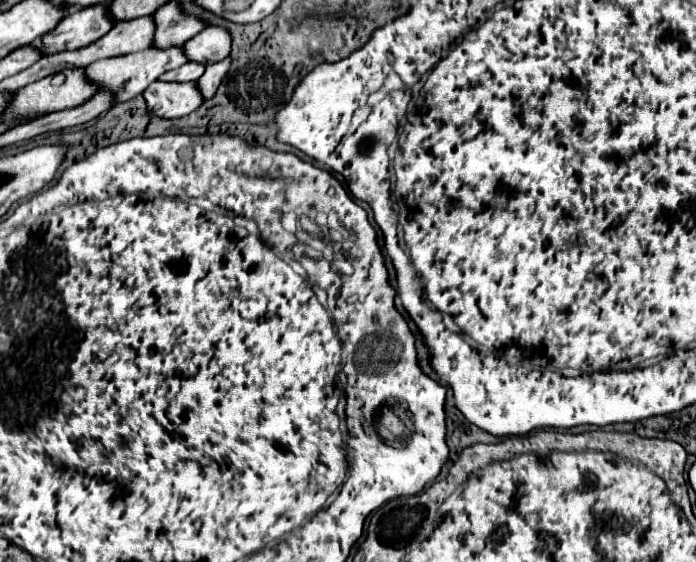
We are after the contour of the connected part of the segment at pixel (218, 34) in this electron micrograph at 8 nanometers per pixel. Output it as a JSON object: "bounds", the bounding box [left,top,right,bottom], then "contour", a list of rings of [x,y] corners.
{"bounds":[184,28,230,64],"contour":[[[206,28],[184,44],[188,62],[214,64],[230,54],[230,34],[224,28]]]}

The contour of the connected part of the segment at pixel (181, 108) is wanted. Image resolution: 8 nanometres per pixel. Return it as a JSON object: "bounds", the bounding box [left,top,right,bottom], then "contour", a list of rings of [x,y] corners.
{"bounds":[144,80,202,120],"contour":[[[158,80],[146,88],[144,100],[152,116],[166,120],[182,118],[202,104],[196,84],[168,84]]]}

